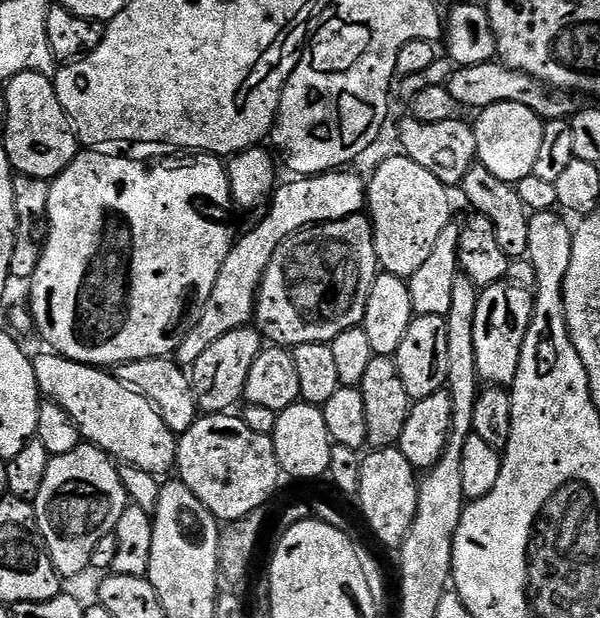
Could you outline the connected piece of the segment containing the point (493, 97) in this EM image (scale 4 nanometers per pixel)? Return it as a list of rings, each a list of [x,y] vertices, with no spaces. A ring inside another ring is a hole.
[[[493,60],[454,69],[445,87],[460,107],[469,106],[472,110],[480,110],[501,101],[519,102],[546,121],[568,119],[577,110],[574,102],[576,99],[568,93],[553,91],[534,76],[526,72],[511,71],[510,68]]]

